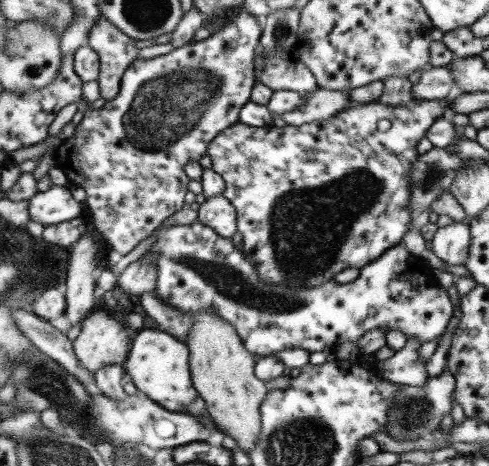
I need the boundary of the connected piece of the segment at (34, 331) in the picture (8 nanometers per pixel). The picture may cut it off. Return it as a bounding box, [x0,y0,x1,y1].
[11,310,101,394]

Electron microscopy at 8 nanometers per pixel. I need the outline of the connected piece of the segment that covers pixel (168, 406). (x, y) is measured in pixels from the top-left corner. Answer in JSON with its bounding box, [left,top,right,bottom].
[123,329,206,417]

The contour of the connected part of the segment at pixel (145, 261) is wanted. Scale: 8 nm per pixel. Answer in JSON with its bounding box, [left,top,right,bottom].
[117,256,156,301]

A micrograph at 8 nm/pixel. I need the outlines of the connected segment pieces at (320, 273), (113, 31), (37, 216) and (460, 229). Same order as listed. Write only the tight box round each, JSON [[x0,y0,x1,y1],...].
[[208,96,451,287],[88,15,137,100],[29,185,82,227],[432,222,471,266]]

